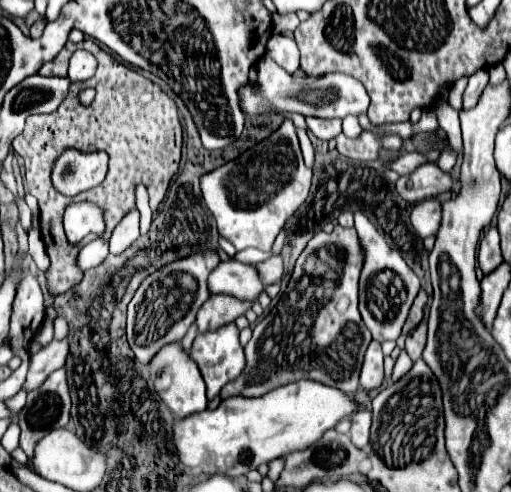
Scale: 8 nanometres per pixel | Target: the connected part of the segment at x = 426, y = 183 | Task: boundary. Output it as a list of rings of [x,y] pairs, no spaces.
[[[425,162],[417,170],[413,170],[407,176],[401,176],[395,182],[395,190],[401,198],[407,202],[417,202],[425,200],[431,196],[439,196],[441,192],[447,190],[459,190],[461,184],[451,180],[447,172],[443,172],[435,162]]]

